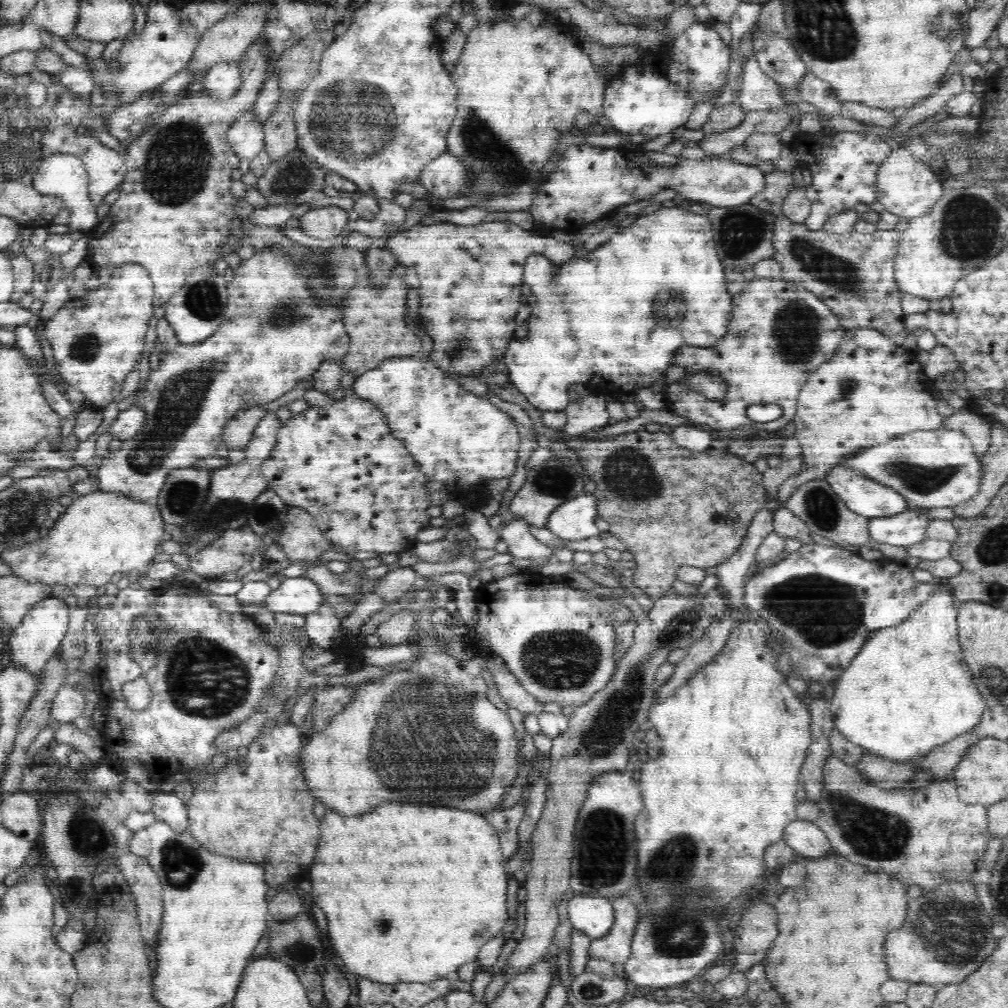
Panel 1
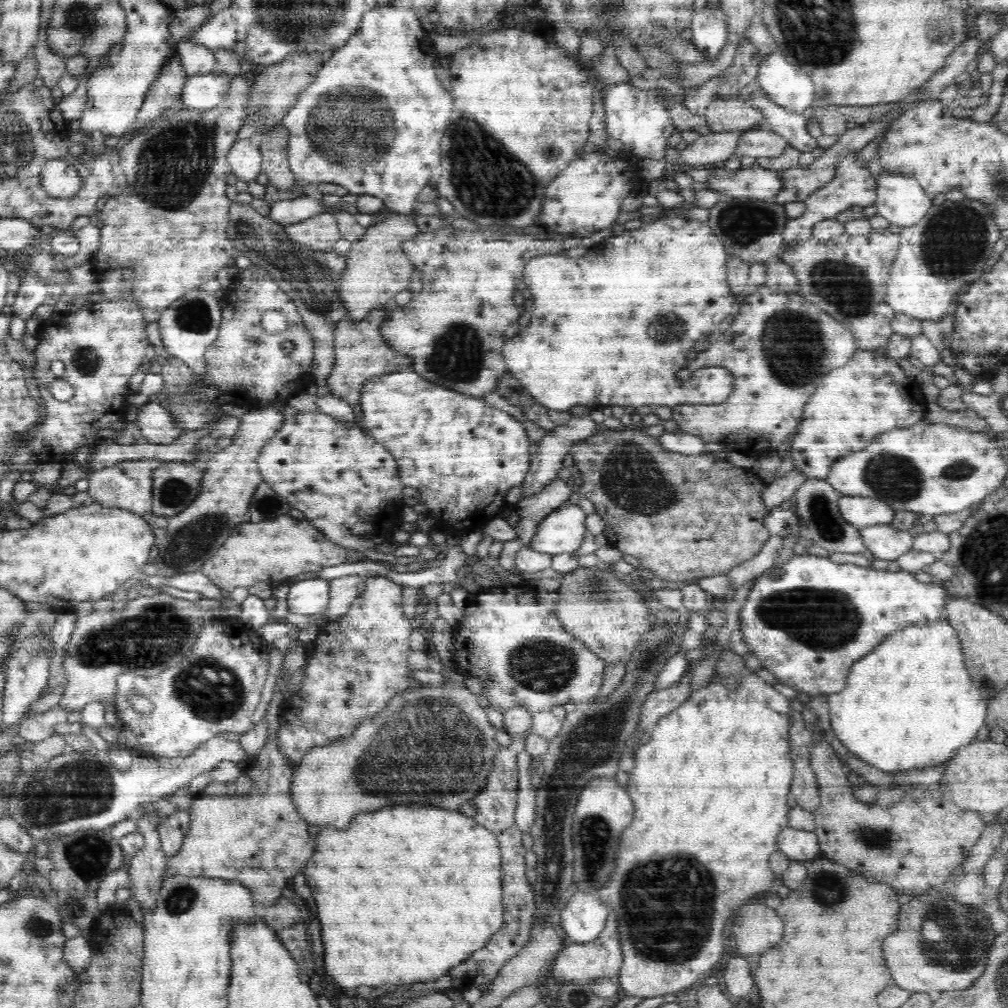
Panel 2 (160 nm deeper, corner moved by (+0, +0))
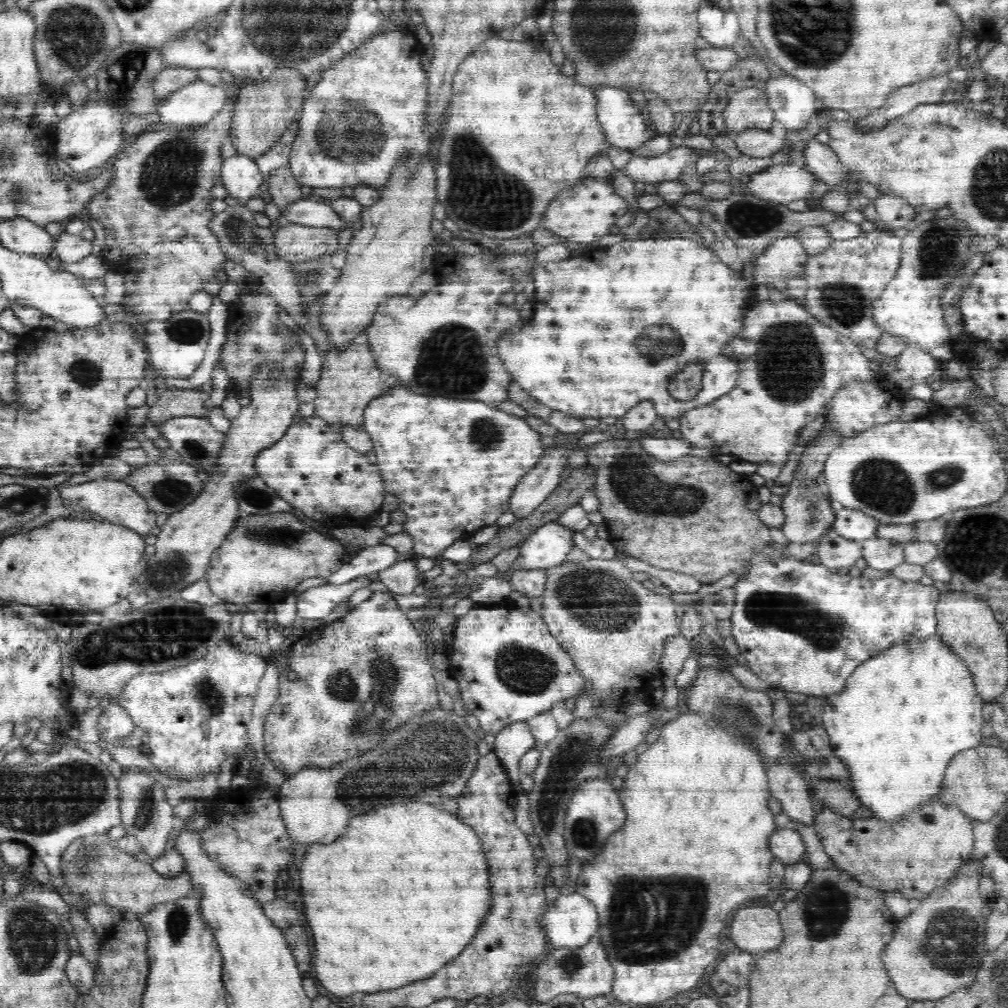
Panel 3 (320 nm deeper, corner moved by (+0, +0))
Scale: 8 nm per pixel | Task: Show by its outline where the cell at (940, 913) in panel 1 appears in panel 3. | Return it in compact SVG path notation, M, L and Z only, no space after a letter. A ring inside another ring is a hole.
M979 860L967 861L946 886L916 901L912 912L905 920L898 922L892 940L882 952L882 962L900 995L914 1001L938 1001L958 989L974 984L977 969L987 953L984 944L987 922L981 909L986 899L980 894L979 888L982 879Z

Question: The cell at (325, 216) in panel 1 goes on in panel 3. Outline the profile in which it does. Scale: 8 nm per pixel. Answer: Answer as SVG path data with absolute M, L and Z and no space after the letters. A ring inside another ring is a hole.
M283 223L274 234L274 249L286 262L304 262L333 255L339 247L339 232L328 227Z

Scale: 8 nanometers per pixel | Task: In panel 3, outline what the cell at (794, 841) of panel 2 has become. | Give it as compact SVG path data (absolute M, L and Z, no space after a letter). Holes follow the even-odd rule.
M778 828L769 836L769 849L783 863L800 863L804 858L805 844L802 834L792 828Z

